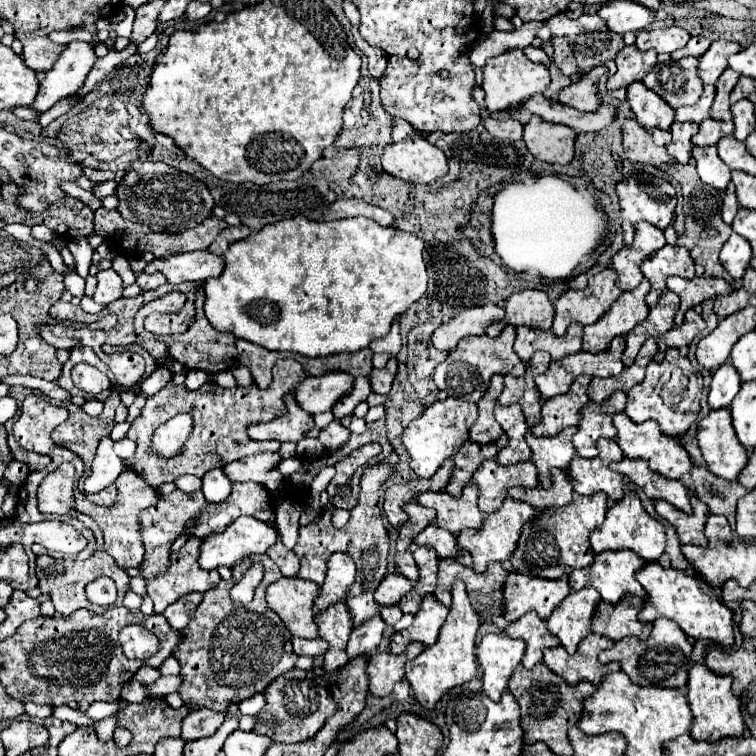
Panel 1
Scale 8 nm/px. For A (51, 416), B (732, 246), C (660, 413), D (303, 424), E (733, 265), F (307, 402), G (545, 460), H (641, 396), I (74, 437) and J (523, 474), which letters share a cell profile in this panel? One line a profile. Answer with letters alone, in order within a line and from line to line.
A
B E
C H
D
F
G
I
J

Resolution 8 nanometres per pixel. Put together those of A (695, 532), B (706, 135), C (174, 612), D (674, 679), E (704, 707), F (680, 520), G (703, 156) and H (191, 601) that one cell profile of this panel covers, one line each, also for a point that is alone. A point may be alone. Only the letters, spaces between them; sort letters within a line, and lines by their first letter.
A F
B
C H
D
E
G

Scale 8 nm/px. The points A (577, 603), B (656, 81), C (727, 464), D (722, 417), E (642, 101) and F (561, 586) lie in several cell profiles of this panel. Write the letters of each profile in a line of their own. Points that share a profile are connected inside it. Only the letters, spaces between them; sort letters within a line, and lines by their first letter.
A
B
C D
E
F

